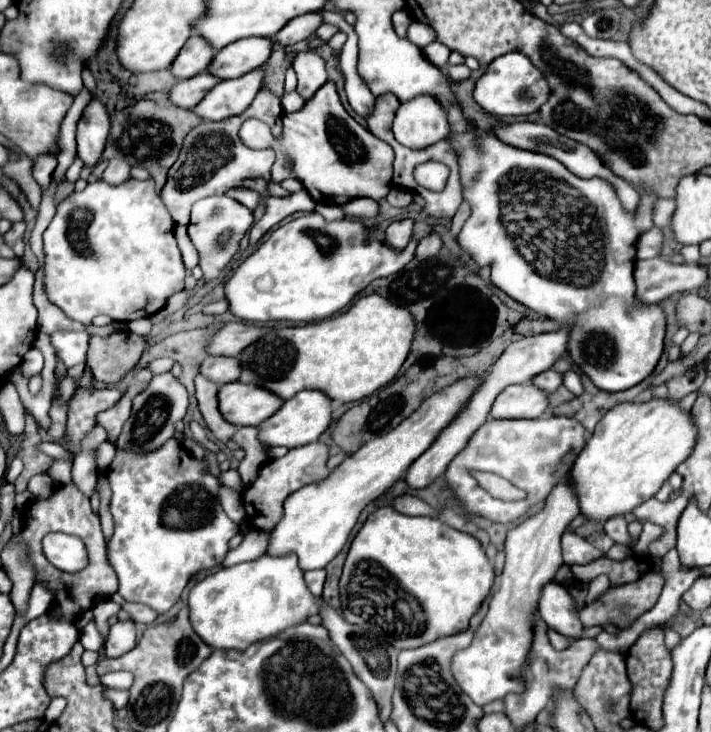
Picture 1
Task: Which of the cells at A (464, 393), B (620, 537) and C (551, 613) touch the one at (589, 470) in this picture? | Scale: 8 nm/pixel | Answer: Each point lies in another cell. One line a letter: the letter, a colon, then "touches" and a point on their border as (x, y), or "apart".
A: apart
B: touches (612, 518)
C: apart

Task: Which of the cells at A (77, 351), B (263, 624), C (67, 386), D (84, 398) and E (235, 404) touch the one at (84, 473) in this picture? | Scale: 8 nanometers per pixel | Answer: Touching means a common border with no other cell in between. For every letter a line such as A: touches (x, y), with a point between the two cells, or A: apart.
A: apart
B: apart
C: apart
D: touches (82, 438)
E: apart

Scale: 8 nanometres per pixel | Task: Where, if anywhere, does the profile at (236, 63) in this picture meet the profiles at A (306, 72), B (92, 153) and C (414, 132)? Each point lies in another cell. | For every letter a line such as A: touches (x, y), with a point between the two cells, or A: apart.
A: apart
B: apart
C: apart

